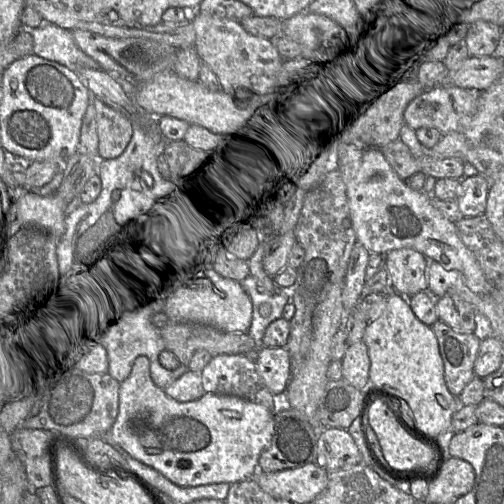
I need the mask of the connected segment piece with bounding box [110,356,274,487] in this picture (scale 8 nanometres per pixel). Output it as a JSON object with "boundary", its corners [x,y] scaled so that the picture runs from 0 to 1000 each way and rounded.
{"boundary":[[[276,706],[266,716],[258,744],[238,762],[234,821],[218,859],[224,873],[264,909],[353,964],[462,960],[498,950],[512,937],[516,903],[536,885],[542,869],[544,817],[492,792],[431,780],[407,780],[391,794],[353,798],[306,762],[296,712]]]}

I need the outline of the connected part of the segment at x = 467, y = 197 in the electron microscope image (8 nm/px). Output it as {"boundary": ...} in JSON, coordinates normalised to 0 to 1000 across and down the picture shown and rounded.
{"boundary":[[[952,345],[917,353],[905,401],[919,431],[962,425],[972,369],[968,357]]]}

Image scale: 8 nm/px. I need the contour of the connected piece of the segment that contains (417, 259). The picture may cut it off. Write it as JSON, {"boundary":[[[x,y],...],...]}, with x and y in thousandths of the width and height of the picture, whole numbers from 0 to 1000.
{"boundary":[[[782,494],[762,506],[762,530],[772,546],[776,575],[800,589],[843,577],[849,563],[849,514],[813,494]]]}

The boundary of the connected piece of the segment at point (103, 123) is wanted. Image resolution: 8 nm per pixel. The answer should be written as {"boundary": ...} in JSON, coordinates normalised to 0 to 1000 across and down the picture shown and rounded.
{"boundary":[[[188,192],[183,198],[190,218],[194,308],[204,315],[232,313],[260,282],[264,240],[200,196]]]}

